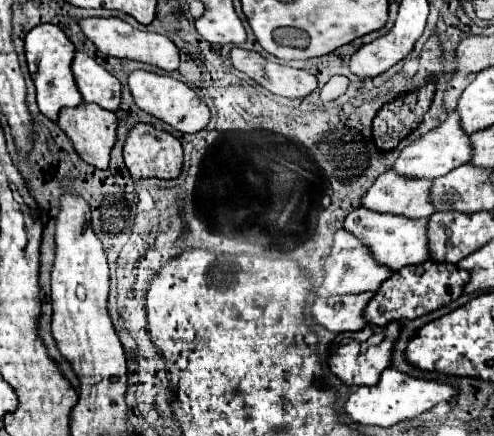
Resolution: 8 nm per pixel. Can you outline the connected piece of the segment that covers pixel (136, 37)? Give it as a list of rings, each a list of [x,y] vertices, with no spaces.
[[[89,17],[89,19],[81,19],[79,27],[85,33],[85,37],[105,55],[143,61],[143,63],[155,65],[155,67],[165,69],[165,71],[175,71],[179,67],[179,49],[165,35],[133,29],[129,23],[125,23],[125,21],[117,19],[117,17]]]

